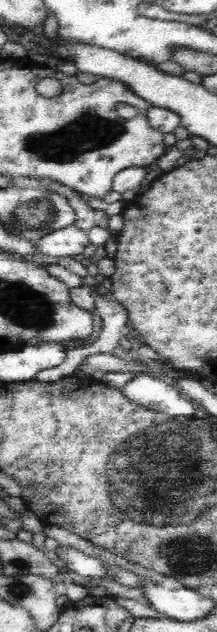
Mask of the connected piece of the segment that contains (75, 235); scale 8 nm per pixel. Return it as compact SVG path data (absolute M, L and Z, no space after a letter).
M75 224L50 233L40 239L40 247L46 255L61 257L61 255L79 255L89 247L89 231L83 231Z

